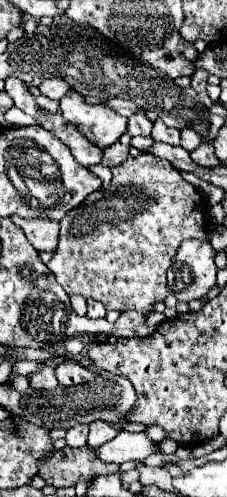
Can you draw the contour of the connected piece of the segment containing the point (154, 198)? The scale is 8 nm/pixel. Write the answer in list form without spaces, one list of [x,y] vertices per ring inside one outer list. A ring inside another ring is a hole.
[[[128,161],[122,163],[122,167],[114,167],[112,169],[112,181],[110,181],[110,193],[98,193],[98,195],[90,195],[88,197],[88,205],[80,205],[72,211],[68,211],[64,215],[64,219],[60,221],[60,239],[58,239],[58,249],[54,251],[52,259],[46,263],[46,267],[56,275],[56,281],[64,287],[64,291],[68,295],[82,295],[84,299],[94,299],[94,301],[100,301],[106,309],[118,309],[118,311],[126,311],[126,309],[134,309],[138,313],[152,313],[154,311],[154,303],[158,301],[164,301],[166,295],[168,295],[168,287],[166,287],[166,271],[168,267],[172,265],[172,257],[176,255],[176,249],[180,247],[180,243],[184,239],[190,239],[190,237],[196,237],[196,239],[204,239],[208,241],[210,239],[210,219],[208,219],[208,207],[206,203],[202,203],[202,195],[198,195],[198,191],[194,189],[194,185],[186,183],[184,179],[150,179],[150,171],[148,171],[148,163],[142,163],[140,165],[140,173],[136,175],[136,189],[144,195],[144,201],[128,201],[130,197],[130,191],[128,187],[134,187],[134,171],[130,169]],[[120,169],[126,171],[124,179],[120,179]]]

